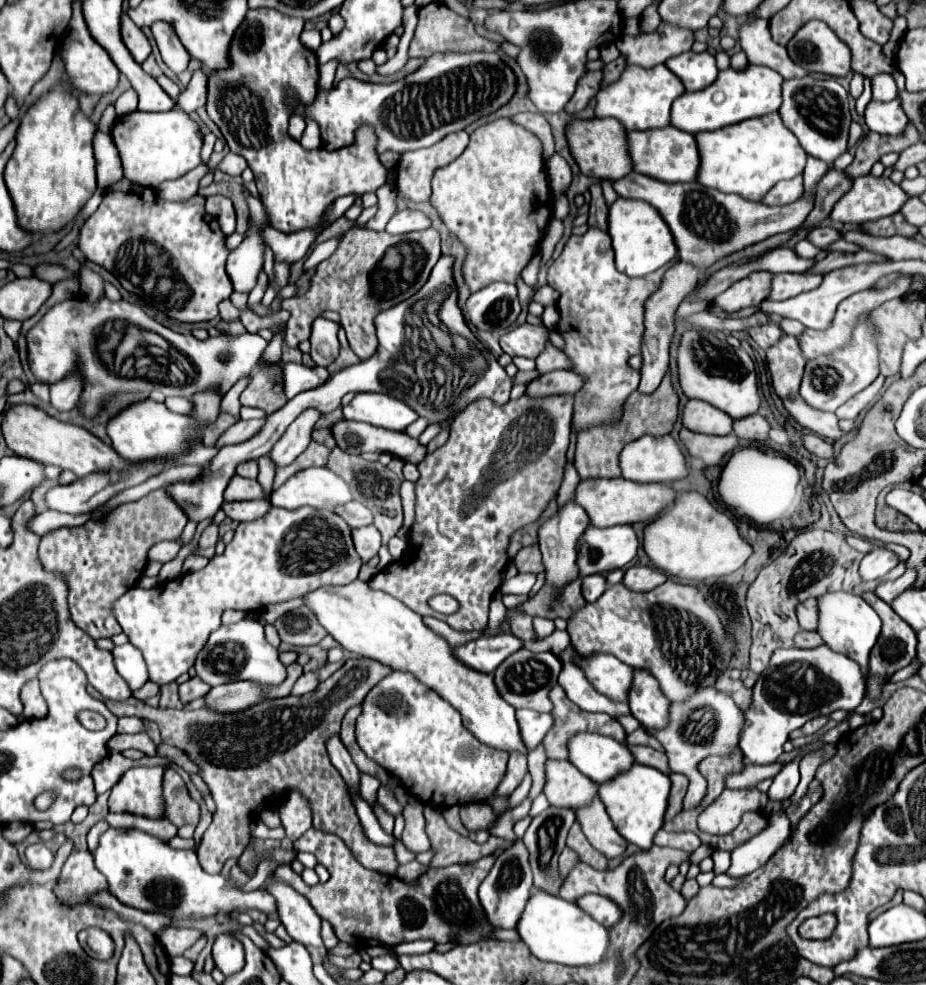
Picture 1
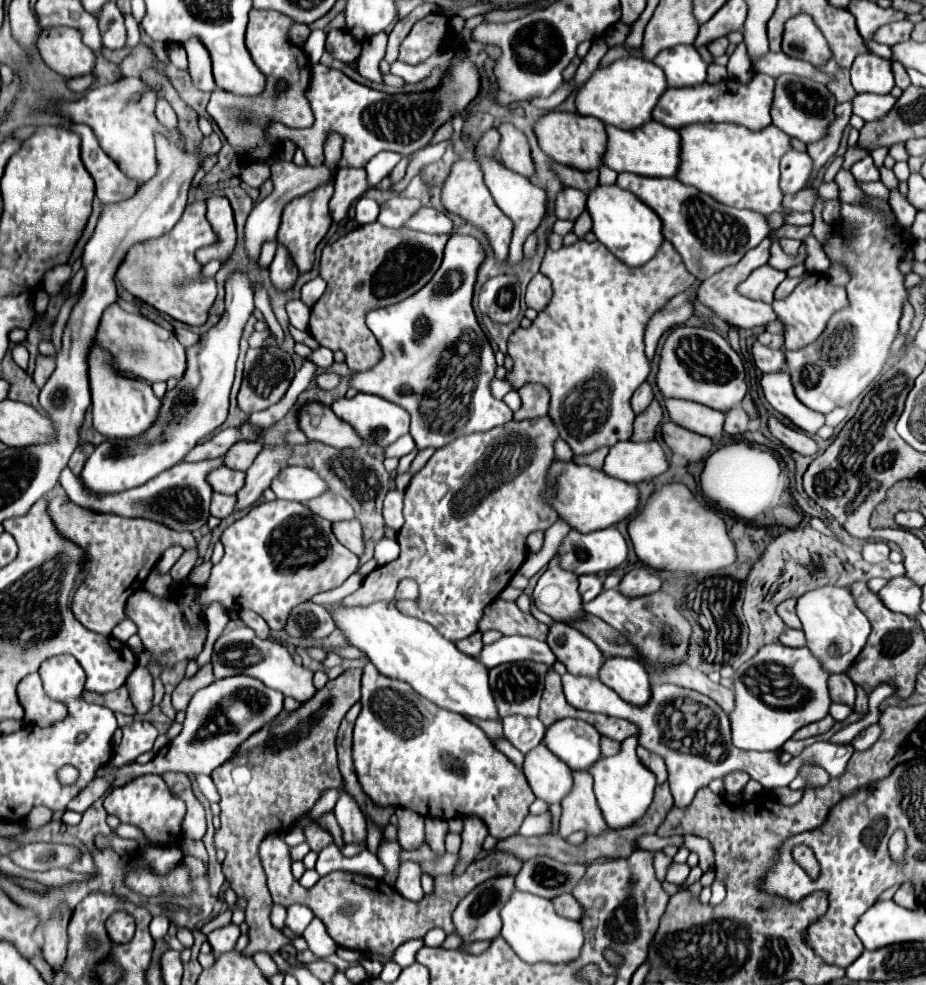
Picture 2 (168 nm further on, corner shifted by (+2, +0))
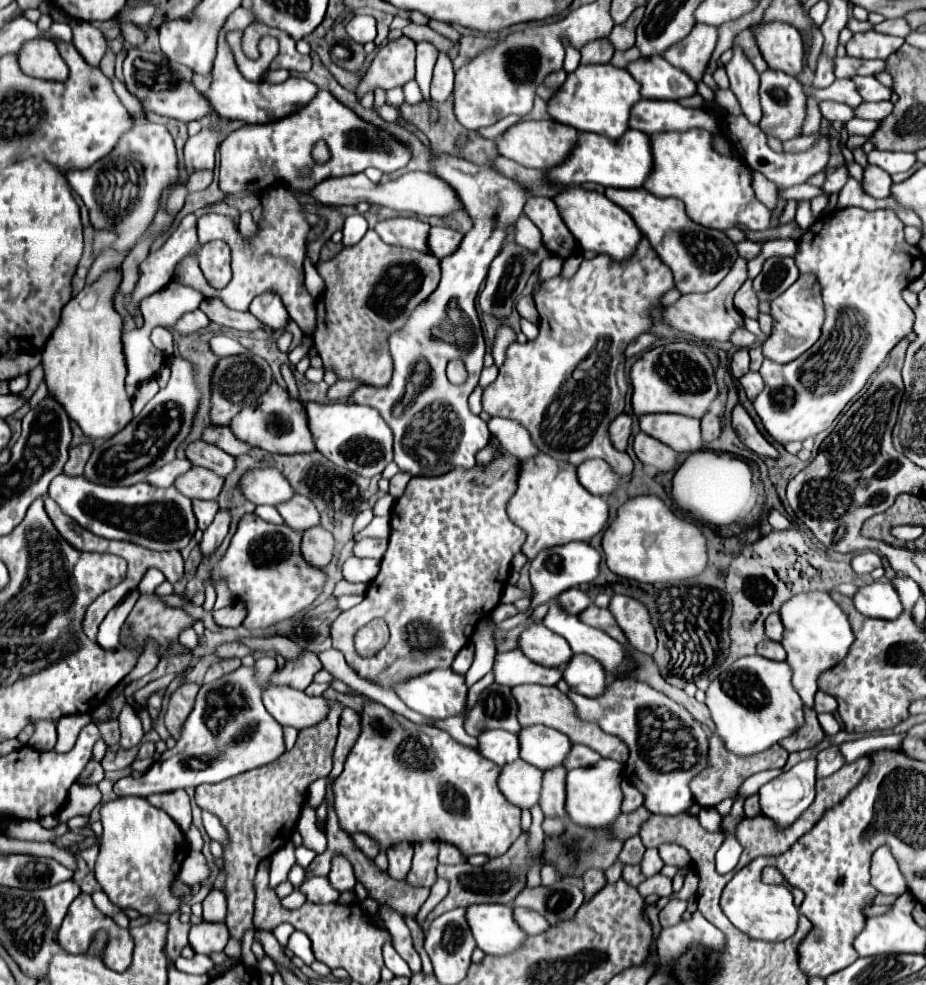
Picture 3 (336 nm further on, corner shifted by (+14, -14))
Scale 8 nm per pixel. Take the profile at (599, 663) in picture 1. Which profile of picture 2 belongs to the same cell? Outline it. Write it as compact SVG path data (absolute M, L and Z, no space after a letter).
M557 622L549 628L547 644L551 646L557 660L567 666L567 672L599 680L599 672L605 664L605 654L593 640L583 636L579 630Z

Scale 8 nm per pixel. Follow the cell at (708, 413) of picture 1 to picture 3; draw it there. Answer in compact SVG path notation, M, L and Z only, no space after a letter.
M649 414L639 418L641 432L665 442L675 452L691 454L703 448L697 418L683 414Z

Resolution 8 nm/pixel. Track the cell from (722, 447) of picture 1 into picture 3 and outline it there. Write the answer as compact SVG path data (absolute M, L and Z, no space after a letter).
M643 432L633 438L633 452L643 464L655 466L659 472L669 472L677 466L677 452Z

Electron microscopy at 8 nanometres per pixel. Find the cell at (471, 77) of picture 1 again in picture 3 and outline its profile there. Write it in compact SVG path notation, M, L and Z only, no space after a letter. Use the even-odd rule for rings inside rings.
M319 90L319 94L293 116L273 124L249 124L229 134L219 146L219 190L225 194L239 194L249 190L253 182L259 184L259 188L267 188L275 182L287 182L289 188L305 190L307 194L313 182L319 184L325 178L359 174L365 168L395 172L403 168L409 158L411 154L401 142L391 138L381 128L361 120L329 92ZM319 140L325 140L331 154L325 164L317 164L311 156L311 150ZM303 166L313 168L317 178L301 178L299 168Z

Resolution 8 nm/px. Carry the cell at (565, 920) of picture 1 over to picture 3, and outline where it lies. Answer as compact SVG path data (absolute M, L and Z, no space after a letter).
M505 904L467 906L465 918L477 946L485 954L509 954L517 950L517 946L521 946L521 942L525 942L527 938L527 934L517 926L517 922L513 922L511 906Z

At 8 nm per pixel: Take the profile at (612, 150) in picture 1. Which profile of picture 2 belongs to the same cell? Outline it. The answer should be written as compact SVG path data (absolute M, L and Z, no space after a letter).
M547 112L547 116L541 116L535 124L535 134L539 140L539 146L545 154L549 154L557 164L571 166L583 172L599 170L603 166L605 146L607 146L607 132L605 124L593 116L581 116L571 112Z

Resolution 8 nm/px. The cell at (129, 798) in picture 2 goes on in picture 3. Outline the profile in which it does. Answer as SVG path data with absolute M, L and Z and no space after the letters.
M117 798L101 806L103 836L95 864L95 880L107 898L119 908L133 908L141 916L173 914L181 906L181 898L171 892L171 886L189 854L189 844L181 828L169 814L149 806L145 798Z

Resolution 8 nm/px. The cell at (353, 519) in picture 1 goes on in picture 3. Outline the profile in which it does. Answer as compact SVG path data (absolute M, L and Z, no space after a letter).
M295 494L289 502L281 502L277 506L277 512L283 516L285 524L297 532L319 526L319 514L315 510L315 504L309 502L309 498L305 496Z

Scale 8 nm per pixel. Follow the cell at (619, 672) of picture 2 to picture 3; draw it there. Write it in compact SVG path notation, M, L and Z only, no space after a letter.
M587 654L571 656L571 660L563 668L563 680L573 692L593 698L599 696L607 686L605 670L601 670L601 664Z

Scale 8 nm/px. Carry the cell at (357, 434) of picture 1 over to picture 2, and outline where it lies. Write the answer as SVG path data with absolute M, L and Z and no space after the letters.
M319 402L307 404L299 414L299 426L309 440L323 442L333 448L357 450L363 446L361 436L345 420L337 418L335 412Z

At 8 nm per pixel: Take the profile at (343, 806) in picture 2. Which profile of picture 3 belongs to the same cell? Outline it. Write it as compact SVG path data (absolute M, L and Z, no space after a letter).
M335 858L331 872L329 872L329 882L337 892L353 892L355 890L355 876L353 876L353 868L349 866L349 862L345 862L345 858Z

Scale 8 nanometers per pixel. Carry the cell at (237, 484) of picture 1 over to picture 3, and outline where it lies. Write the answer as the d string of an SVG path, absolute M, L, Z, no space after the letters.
M191 466L191 470L187 470L185 474L181 474L175 480L175 488L181 490L181 494L185 494L187 498L195 500L217 500L221 488L223 488L223 478L213 474L207 468L201 466Z

